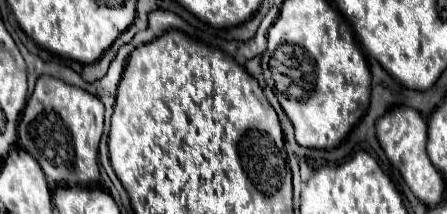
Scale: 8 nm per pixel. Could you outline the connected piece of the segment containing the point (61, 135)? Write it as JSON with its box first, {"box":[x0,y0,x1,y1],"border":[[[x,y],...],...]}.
{"box":[18,76,104,186],"border":[[[40,76],[18,122],[18,144],[36,158],[46,178],[88,186],[100,178],[98,144],[104,134],[104,104],[86,90],[52,76]]]}

